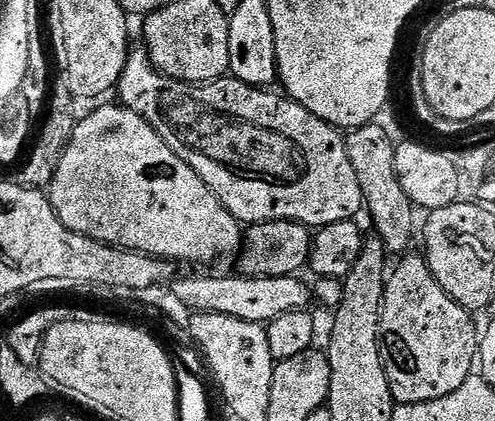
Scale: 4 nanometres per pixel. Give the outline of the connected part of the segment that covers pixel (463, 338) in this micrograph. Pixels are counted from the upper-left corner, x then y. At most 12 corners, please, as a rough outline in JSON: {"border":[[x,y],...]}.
{"border":[[413,254],[385,285],[397,403],[474,374],[479,327]]}

